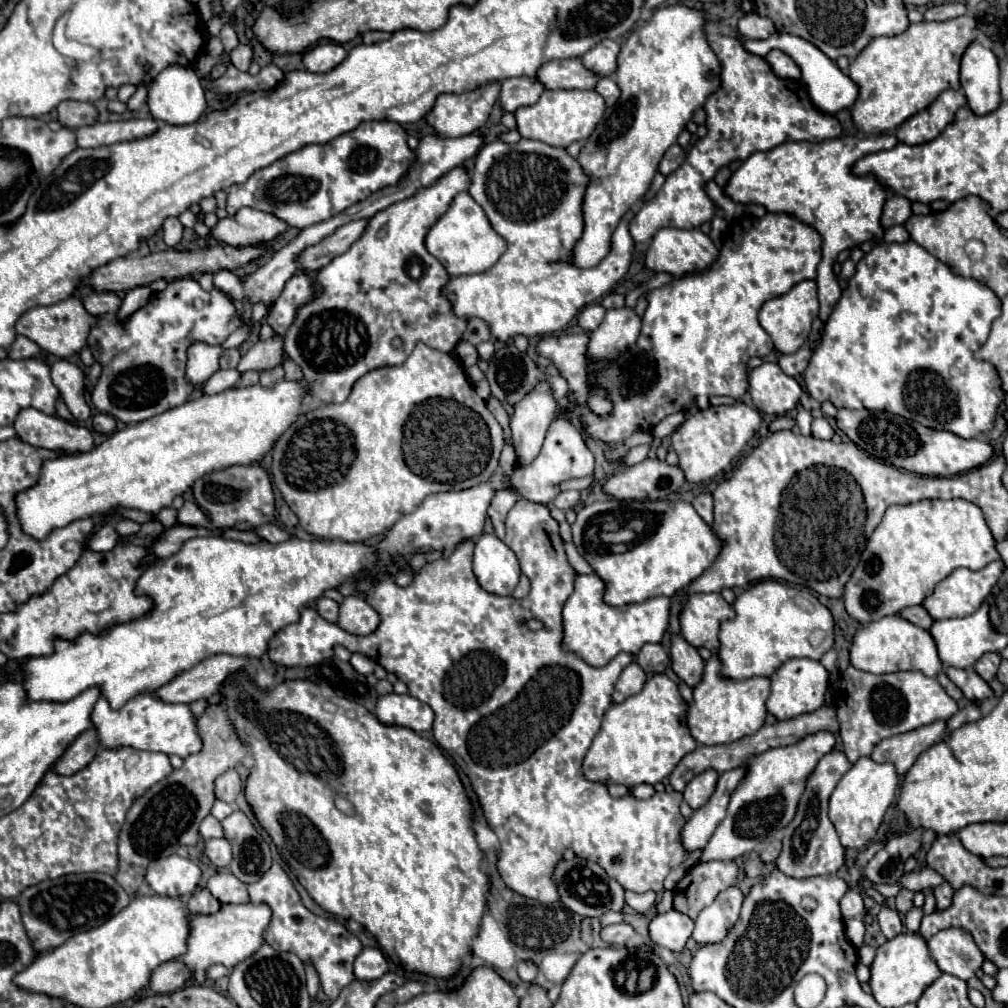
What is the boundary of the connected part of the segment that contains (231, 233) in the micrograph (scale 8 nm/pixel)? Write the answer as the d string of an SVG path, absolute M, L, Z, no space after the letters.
M239 209L235 215L227 215L217 221L217 225L211 229L211 239L227 245L253 245L271 241L285 229L287 225L277 217L269 217L269 213Z

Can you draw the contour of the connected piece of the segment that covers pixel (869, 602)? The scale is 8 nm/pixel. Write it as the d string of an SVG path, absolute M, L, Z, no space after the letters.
M923 499L909 505L891 505L885 511L883 521L877 525L873 535L867 541L865 551L861 553L861 561L855 567L851 579L845 585L843 601L847 613L859 623L877 621L887 615L897 615L899 609L909 605L919 605L927 595L933 593L933 587L943 581L951 571L965 567L977 571L991 561L1001 559L995 549L995 539L991 529L985 523L985 515L981 507L965 499Z

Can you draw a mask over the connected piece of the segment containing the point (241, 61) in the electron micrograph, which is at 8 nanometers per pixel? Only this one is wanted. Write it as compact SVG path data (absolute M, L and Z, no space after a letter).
M239 43L231 53L229 61L239 69L239 71L249 71L249 65L253 61L253 47L249 43Z

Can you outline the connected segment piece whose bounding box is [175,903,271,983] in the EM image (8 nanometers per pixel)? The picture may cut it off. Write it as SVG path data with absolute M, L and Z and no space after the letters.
M245 903L245 905L221 905L217 913L199 915L189 913L189 939L187 939L187 953L177 957L175 961L183 961L191 973L191 979L197 983L207 981L207 969L215 963L225 967L235 967L245 957L255 953L263 943L263 931L271 921L271 909L261 903Z

